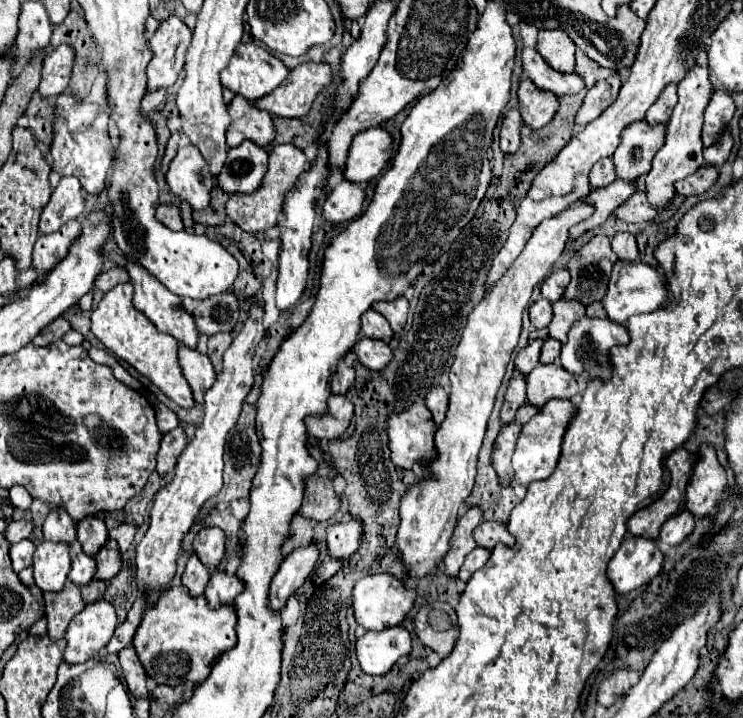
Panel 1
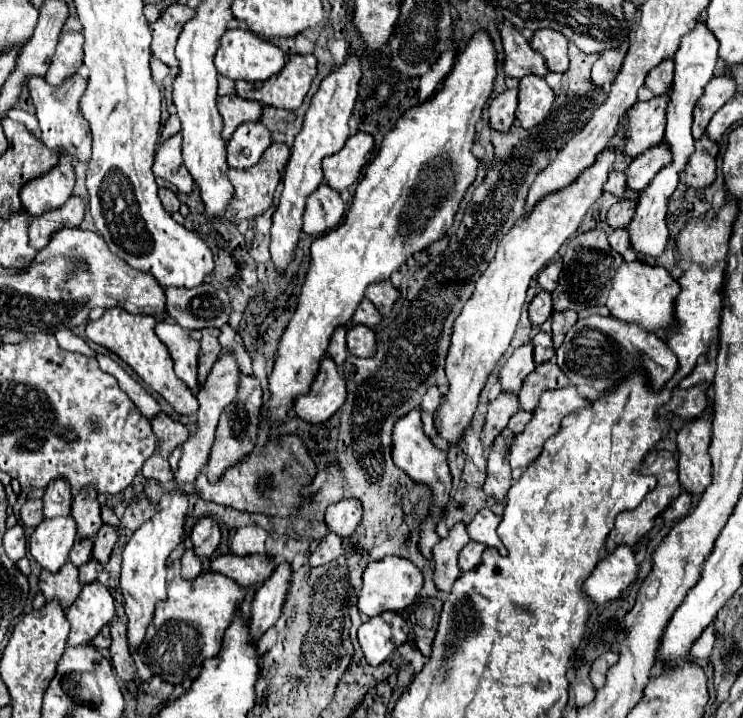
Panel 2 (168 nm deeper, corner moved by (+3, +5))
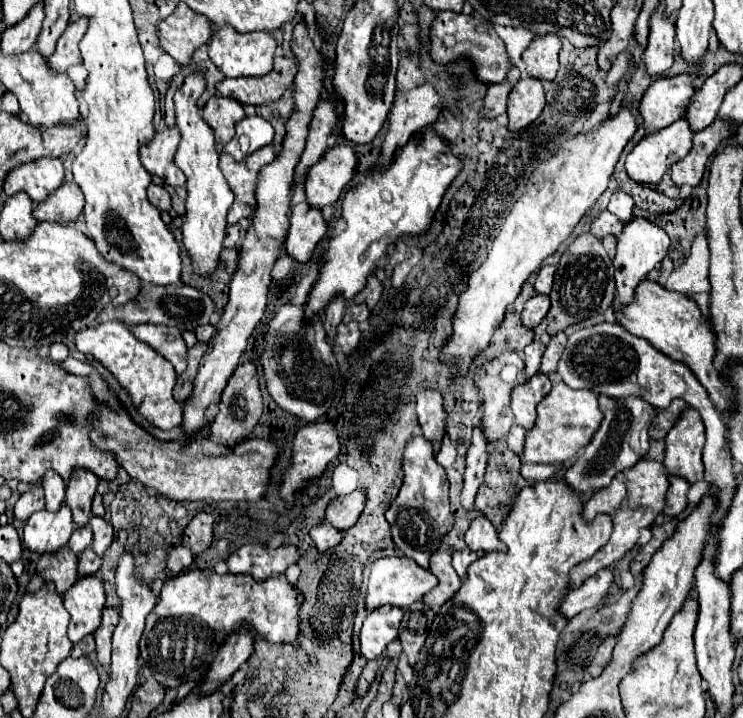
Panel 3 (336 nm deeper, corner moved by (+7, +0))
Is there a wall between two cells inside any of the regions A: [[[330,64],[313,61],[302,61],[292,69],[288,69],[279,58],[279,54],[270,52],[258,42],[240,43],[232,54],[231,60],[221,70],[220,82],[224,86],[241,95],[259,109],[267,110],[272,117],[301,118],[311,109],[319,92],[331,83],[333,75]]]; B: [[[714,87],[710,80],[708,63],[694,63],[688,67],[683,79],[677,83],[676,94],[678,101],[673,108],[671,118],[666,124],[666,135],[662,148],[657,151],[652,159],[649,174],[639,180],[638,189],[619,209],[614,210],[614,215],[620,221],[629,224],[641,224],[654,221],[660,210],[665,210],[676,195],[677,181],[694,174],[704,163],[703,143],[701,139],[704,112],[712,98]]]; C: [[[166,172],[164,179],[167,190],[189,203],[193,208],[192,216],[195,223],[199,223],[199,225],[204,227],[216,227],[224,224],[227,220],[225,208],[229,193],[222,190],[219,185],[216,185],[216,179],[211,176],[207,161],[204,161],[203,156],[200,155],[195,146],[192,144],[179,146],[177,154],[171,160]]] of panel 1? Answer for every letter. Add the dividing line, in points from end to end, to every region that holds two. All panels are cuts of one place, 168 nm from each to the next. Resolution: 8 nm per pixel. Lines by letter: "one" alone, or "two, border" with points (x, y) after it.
A: two, border (290, 69), (281, 83), (251, 102)
B: two, border (643, 180), (647, 202), (659, 210)
C: two, border (216, 185), (209, 192), (208, 204), (202, 209), (193, 209)

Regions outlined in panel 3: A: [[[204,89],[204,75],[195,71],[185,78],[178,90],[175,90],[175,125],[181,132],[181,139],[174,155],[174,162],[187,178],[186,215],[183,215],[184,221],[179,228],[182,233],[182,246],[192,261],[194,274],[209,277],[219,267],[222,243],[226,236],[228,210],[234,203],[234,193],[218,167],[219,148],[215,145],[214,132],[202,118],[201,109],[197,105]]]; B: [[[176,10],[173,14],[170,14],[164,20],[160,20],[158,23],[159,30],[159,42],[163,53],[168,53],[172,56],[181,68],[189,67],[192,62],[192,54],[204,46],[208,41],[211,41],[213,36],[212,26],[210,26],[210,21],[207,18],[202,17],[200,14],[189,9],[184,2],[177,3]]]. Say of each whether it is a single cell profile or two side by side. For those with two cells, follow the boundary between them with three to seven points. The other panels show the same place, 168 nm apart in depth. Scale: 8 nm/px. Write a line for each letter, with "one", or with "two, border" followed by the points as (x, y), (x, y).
A: one
B: one

